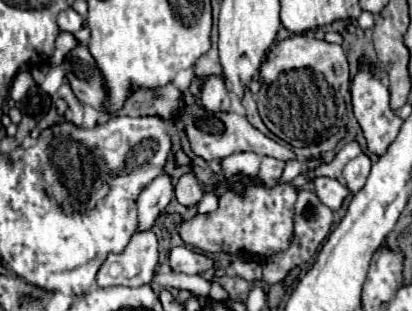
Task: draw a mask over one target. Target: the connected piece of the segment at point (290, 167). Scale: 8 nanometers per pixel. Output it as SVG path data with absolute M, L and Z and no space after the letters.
M292 160L292 162L288 162L286 164L286 170L284 170L284 174L282 174L282 178L278 180L278 184L284 184L284 182L290 182L290 180L294 180L298 175L302 174L302 172L306 172L308 168L314 168L314 166L318 166L318 164L322 164L320 160L316 162L296 162L296 160Z

